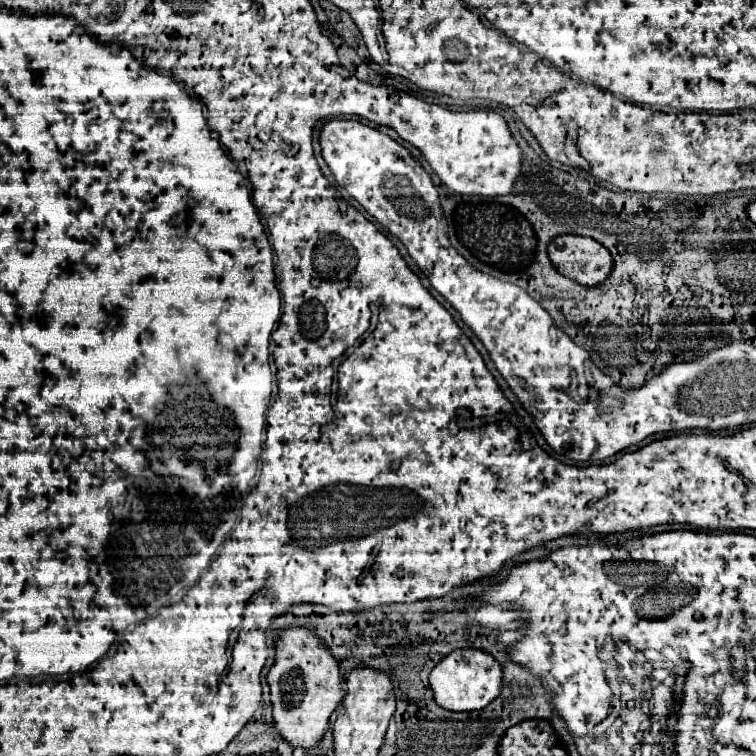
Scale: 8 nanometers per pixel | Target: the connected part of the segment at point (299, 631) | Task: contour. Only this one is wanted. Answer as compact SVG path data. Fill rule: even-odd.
M304 626L280 632L276 640L276 662L268 670L272 716L278 734L294 748L314 748L330 730L330 716L342 702L342 674L328 648Z

